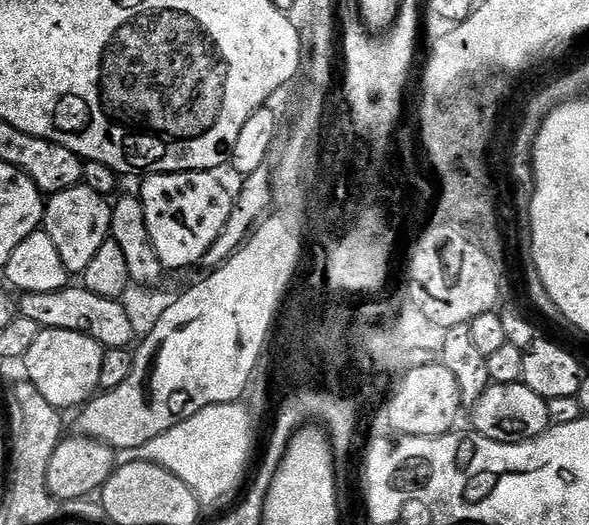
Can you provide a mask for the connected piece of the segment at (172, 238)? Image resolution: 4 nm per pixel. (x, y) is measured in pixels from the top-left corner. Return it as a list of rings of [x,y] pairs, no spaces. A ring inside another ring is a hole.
[[[188,170],[178,174],[150,174],[139,189],[139,197],[143,204],[143,216],[147,220],[147,232],[151,232],[151,244],[155,244],[155,252],[159,252],[159,260],[166,271],[181,270],[184,266],[193,266],[202,261],[205,253],[219,240],[227,220],[235,205],[234,195],[217,179],[218,175],[203,170]]]

